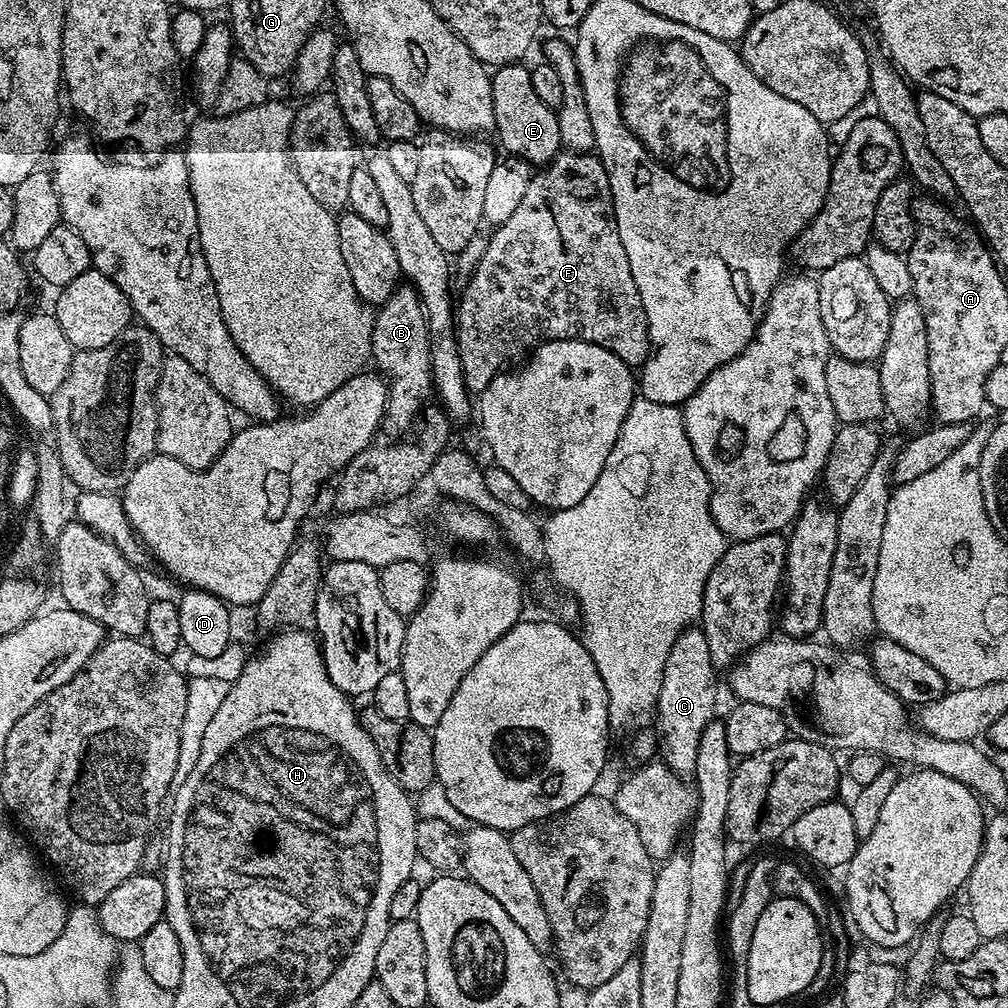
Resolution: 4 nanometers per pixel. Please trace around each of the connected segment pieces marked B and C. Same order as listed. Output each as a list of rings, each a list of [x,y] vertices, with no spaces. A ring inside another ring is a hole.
[[[398,286],[394,290],[394,294],[390,294],[390,298],[387,300],[385,304],[379,305],[375,309],[374,319],[372,321],[372,354],[371,359],[376,360],[375,367],[378,369],[379,375],[383,376],[385,380],[388,381],[388,408],[384,411],[384,422],[383,427],[385,429],[389,428],[392,432],[404,432],[408,427],[411,426],[412,423],[415,425],[417,423],[418,417],[423,413],[426,407],[426,401],[424,399],[427,398],[428,392],[433,391],[432,387],[432,334],[428,331],[428,319],[426,318],[426,314],[424,313],[424,305],[420,303],[420,295],[416,293],[416,289],[411,286]]]
[[[685,628],[666,658],[662,686],[654,709],[654,724],[656,722],[660,727],[658,756],[672,772],[692,774],[696,771],[702,730],[706,730],[708,723],[717,715],[716,675],[718,669],[710,658],[710,646],[706,646],[703,628]]]

